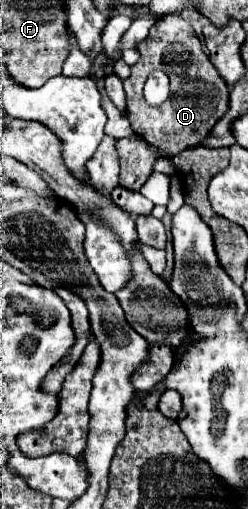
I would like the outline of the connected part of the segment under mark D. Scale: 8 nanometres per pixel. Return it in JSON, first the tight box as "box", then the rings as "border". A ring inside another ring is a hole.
{"box":[126,16,230,156],"border":[[[166,16],[150,28],[146,42],[140,44],[140,54],[142,58],[132,66],[132,74],[128,76],[132,90],[126,90],[126,116],[134,132],[172,156],[198,146],[198,142],[208,138],[214,124],[228,110],[230,90],[214,70],[210,58],[204,54],[194,30],[180,16]],[[152,70],[162,70],[170,76],[170,100],[158,108],[148,106],[142,96],[144,82]]]}

